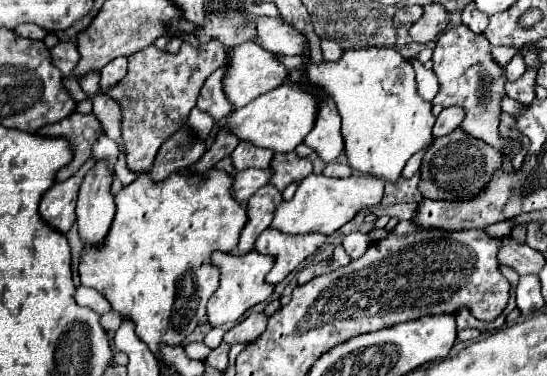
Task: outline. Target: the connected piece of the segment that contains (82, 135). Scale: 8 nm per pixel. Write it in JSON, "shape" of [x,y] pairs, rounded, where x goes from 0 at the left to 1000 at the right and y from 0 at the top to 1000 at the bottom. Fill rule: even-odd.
{"shape":[[[130,303],[126,314],[115,314],[112,324],[90,330],[75,346],[68,346],[71,362],[90,362],[90,367],[119,367],[130,383],[133,426],[112,447],[101,468],[101,484],[115,484],[126,468],[133,468],[148,436],[166,415],[166,388],[174,383],[177,362],[188,351],[181,319],[174,303]]]}

